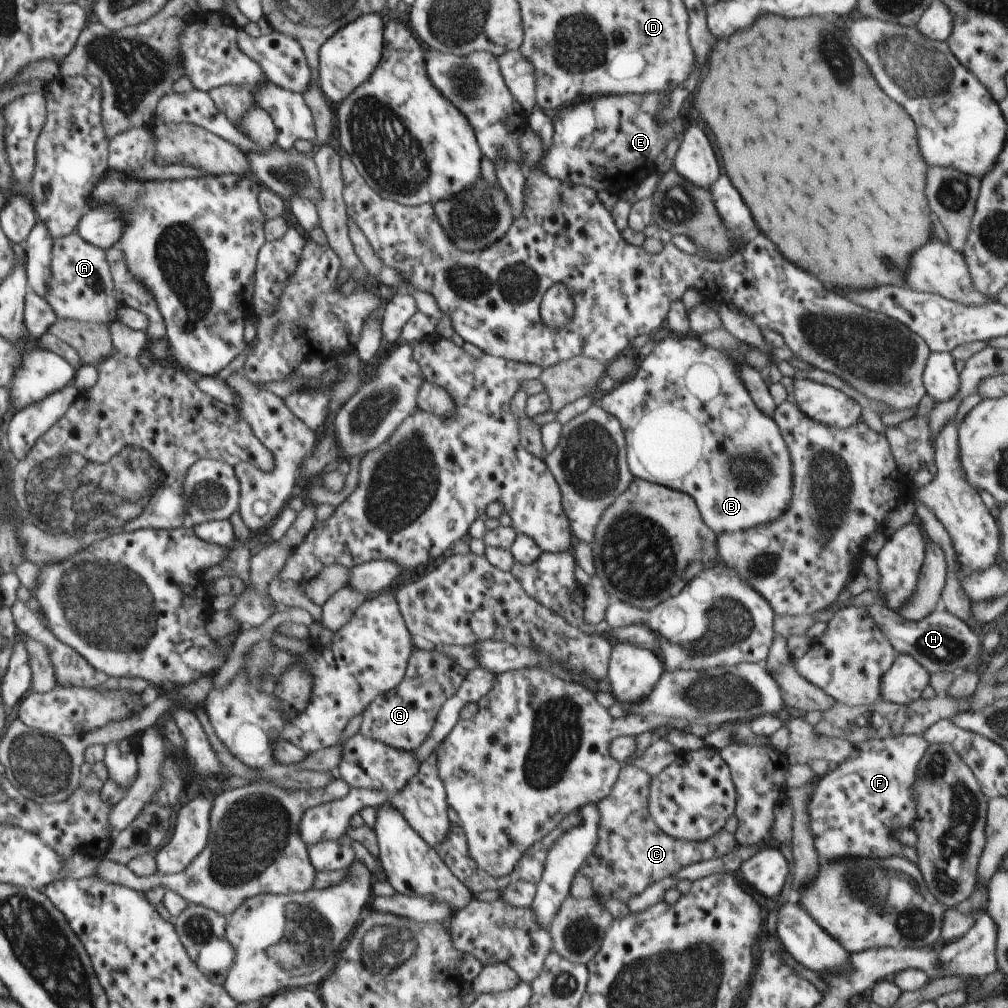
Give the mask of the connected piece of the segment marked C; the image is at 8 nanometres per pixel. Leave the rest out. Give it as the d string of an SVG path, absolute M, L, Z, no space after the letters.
M632 764L624 765L610 794L596 803L601 812L598 842L579 871L591 880L600 897L628 903L632 897L683 867L724 856L738 846L735 835L725 828L708 840L698 842L675 839L662 832L649 813L650 781L651 776L645 770Z

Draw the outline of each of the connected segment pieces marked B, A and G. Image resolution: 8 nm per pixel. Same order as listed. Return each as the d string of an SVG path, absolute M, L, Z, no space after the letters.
M680 335L668 336L657 342L650 354L646 354L644 360L640 362L640 368L638 367L638 372L636 372L634 378L630 378L628 382L622 382L620 386L615 386L611 392L604 394L597 402L602 407L602 410L613 414L621 422L625 434L627 463L634 478L658 483L689 494L697 504L702 520L715 532L716 536L719 536L720 533L734 533L765 525L770 521L773 522L776 518L781 517L781 514L785 513L786 509L789 509L790 496L792 496L793 474L788 447L784 442L776 421L766 416L761 410L758 410L758 407L754 404L753 398L750 396L740 376L740 368L744 364L747 364L746 354L740 348L716 350L716 348L704 346L698 336L685 335L682 338Z
M77 232L69 234L68 237L59 238L53 242L51 258L51 277L45 299L53 307L58 319L80 321L85 323L110 324L116 320L118 302L114 298L114 286L110 278L110 268L106 262L105 250L86 242Z
M414 646L402 682L395 686L392 691L388 691L384 695L378 695L365 708L360 734L393 746L395 749L414 752L428 738L434 723L437 721L442 705L457 693L467 674L458 663L454 662L448 655L443 655L440 650L436 650L436 648L426 650Z

